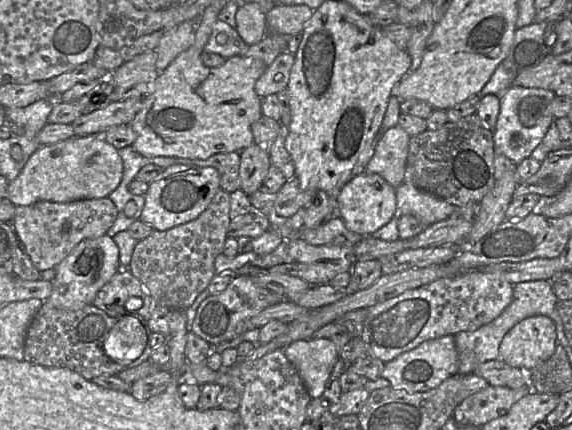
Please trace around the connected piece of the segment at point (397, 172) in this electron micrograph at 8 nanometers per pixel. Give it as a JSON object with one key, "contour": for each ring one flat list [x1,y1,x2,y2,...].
{"contour":[[399,126,380,137,365,172,378,174,397,188,404,181,410,136]]}

